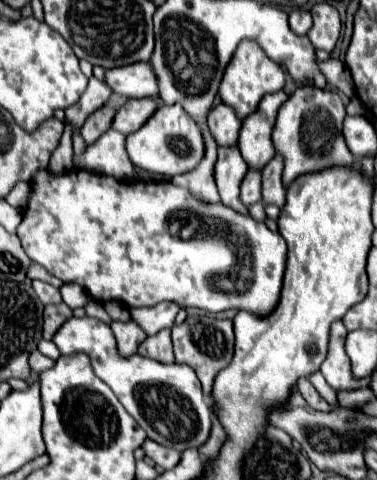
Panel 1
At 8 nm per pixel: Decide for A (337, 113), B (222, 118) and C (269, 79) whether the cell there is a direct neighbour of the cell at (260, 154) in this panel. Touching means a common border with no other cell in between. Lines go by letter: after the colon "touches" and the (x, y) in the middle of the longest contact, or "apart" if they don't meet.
A: touches (274, 124)
B: touches (238, 132)
C: touches (260, 102)

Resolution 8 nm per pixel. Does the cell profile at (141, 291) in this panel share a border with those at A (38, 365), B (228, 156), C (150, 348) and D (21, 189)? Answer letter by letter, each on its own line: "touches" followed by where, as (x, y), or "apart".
A: apart
B: touches (234, 209)
C: apart
D: touches (29, 197)

